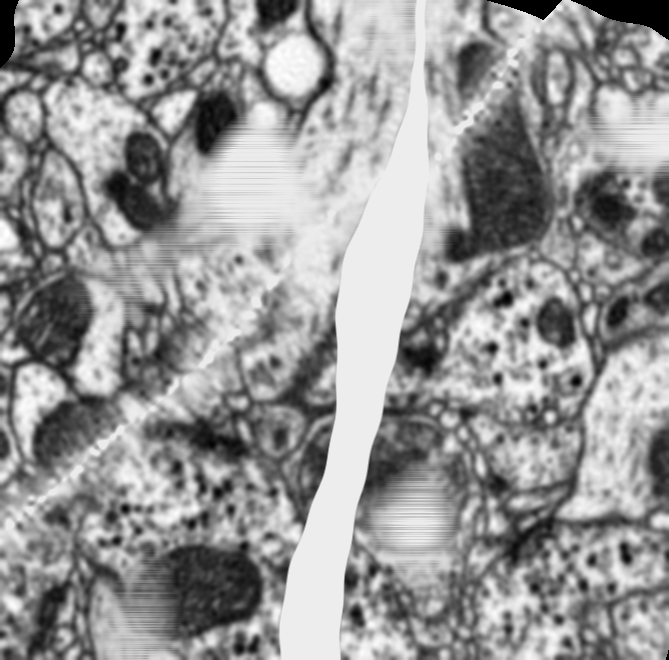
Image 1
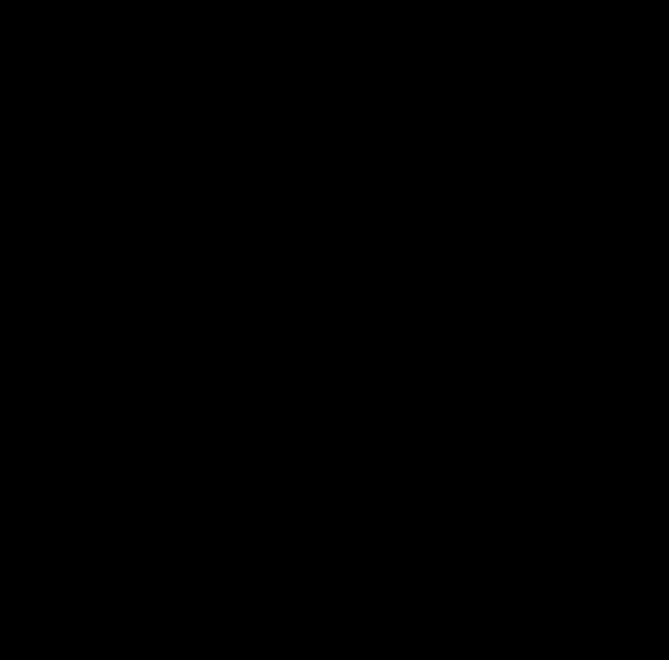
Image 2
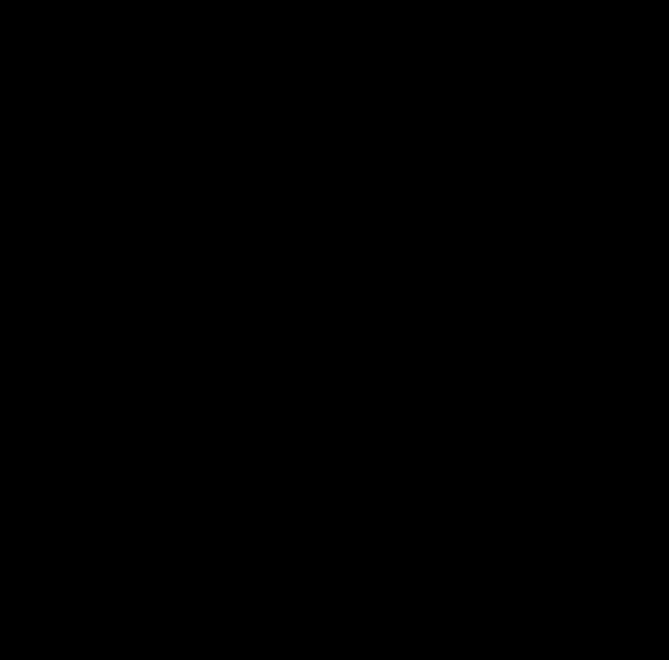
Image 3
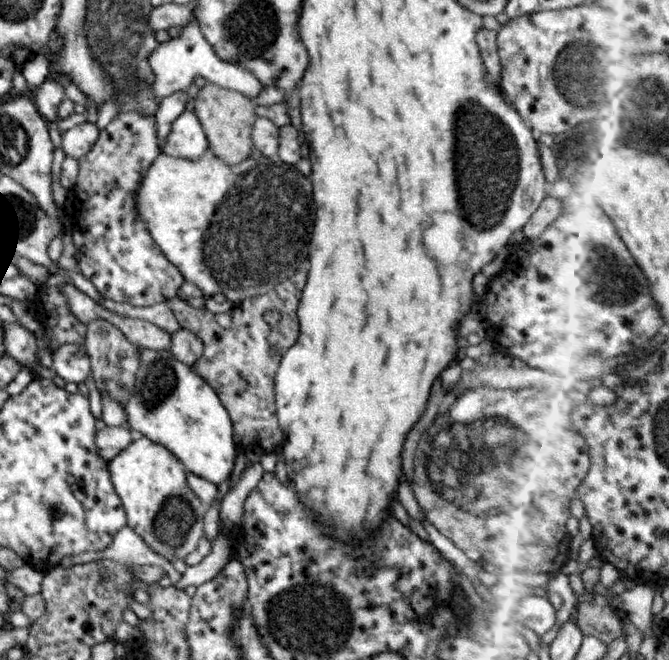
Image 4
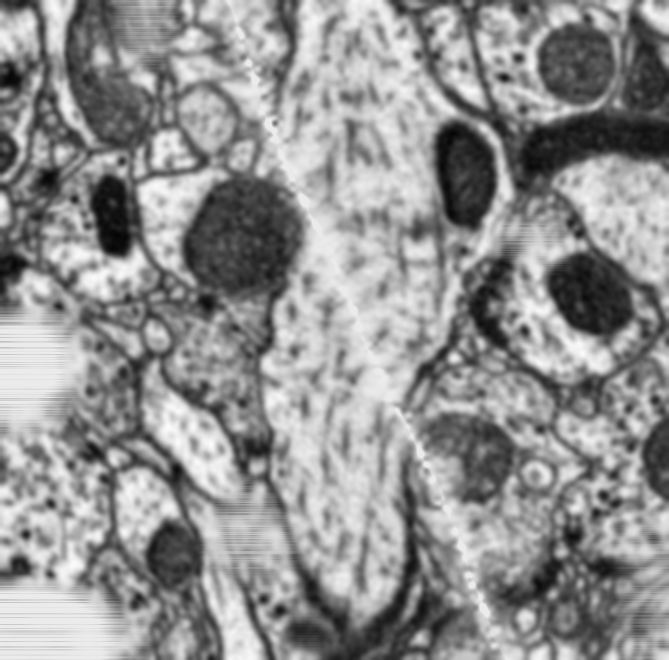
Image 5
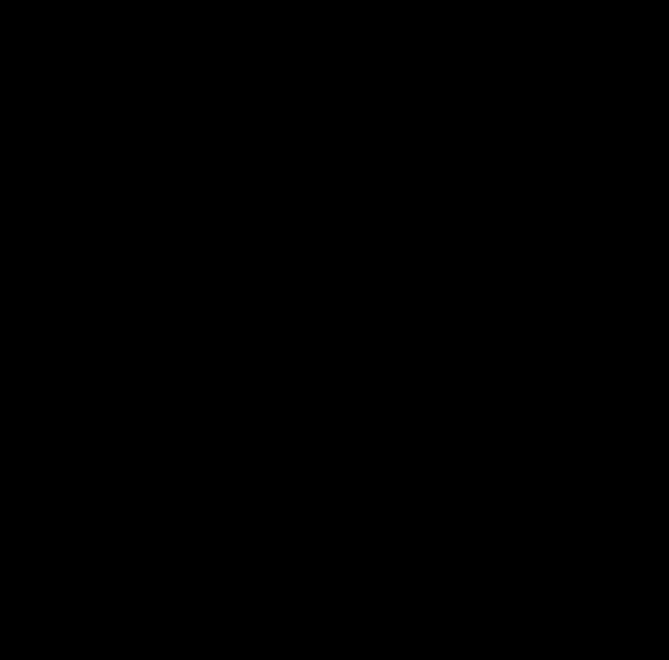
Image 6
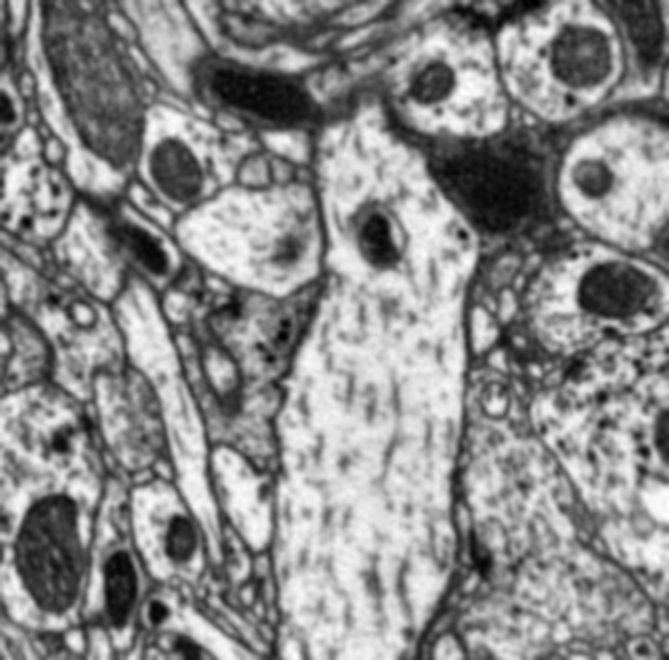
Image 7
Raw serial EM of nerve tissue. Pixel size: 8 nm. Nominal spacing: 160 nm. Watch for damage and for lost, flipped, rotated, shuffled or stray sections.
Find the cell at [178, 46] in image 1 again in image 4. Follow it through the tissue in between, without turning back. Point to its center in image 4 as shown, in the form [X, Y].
[177, 63]

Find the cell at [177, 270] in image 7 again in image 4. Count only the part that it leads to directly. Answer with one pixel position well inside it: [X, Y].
[116, 252]

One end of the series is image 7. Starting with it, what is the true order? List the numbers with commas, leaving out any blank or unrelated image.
7, 5, 4, 1

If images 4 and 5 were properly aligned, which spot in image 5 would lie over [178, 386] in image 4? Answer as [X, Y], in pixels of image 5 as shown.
[157, 385]

